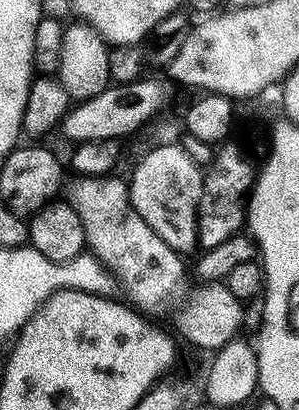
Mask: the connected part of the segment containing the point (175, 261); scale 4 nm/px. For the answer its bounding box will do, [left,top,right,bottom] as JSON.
[67,176,185,310]

